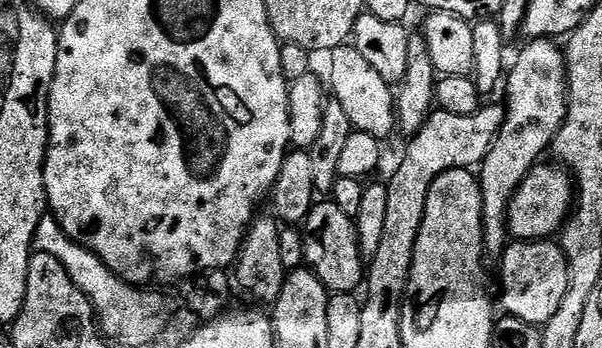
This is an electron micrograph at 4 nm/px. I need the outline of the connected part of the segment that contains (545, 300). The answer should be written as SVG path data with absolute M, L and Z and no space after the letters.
M514 241L506 248L506 252L502 254L500 260L500 266L502 266L502 299L500 295L500 307L502 307L507 316L511 319L519 319L525 323L532 323L535 325L544 325L552 317L556 317L556 309L560 309L560 301L564 301L564 293L568 293L568 265L566 264L566 255L562 251L561 246L554 241Z

